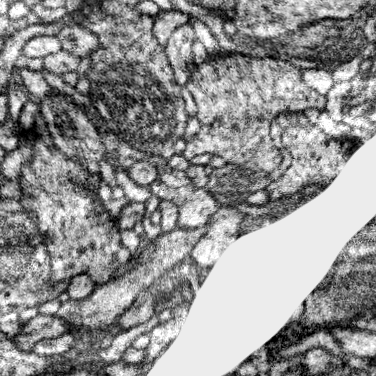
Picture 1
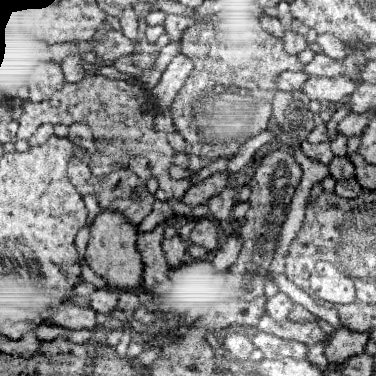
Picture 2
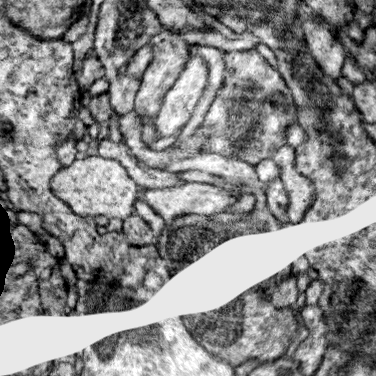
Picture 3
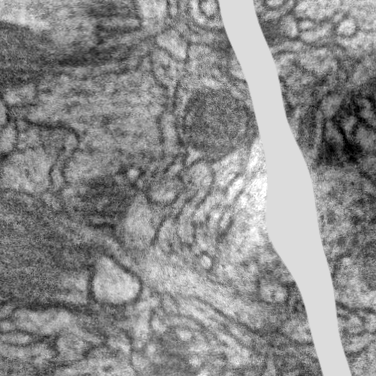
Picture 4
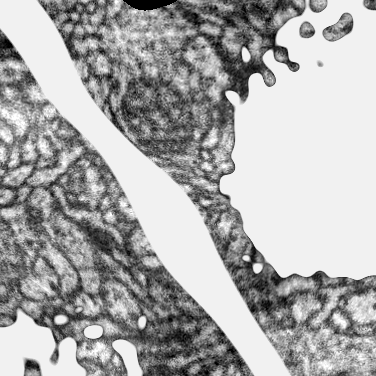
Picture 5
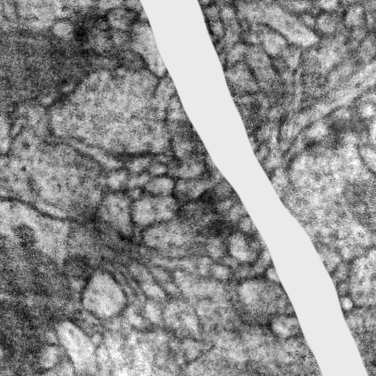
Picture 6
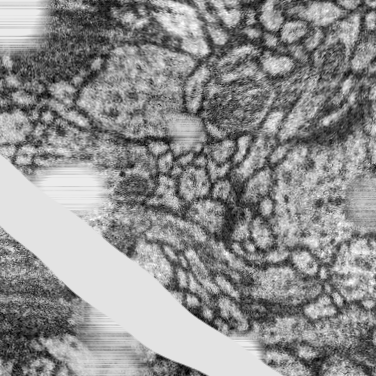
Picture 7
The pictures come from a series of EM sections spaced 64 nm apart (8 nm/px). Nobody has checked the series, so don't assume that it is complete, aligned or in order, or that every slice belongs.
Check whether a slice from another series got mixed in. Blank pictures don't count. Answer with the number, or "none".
3

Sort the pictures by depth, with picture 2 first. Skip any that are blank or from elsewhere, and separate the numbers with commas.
2, 5, 1, 4, 7, 6

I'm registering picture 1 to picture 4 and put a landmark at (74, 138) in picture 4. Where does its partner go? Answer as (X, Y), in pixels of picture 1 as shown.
(272, 129)

